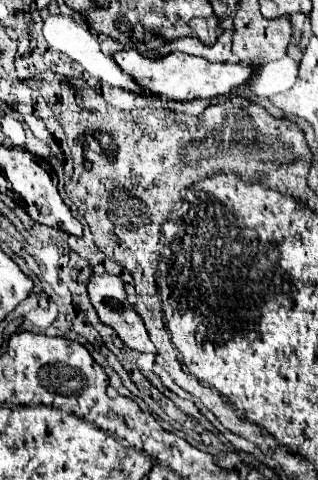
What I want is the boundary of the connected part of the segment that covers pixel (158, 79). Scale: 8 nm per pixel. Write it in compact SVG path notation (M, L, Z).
M126 47L124 51L114 53L114 61L120 65L120 69L134 77L134 81L142 87L152 91L154 95L174 99L174 101L192 101L192 99L210 99L226 95L240 85L248 83L248 79L254 73L254 67L250 63L210 63L202 57L186 55L186 53L170 53L164 59L144 59L136 51L136 47Z

